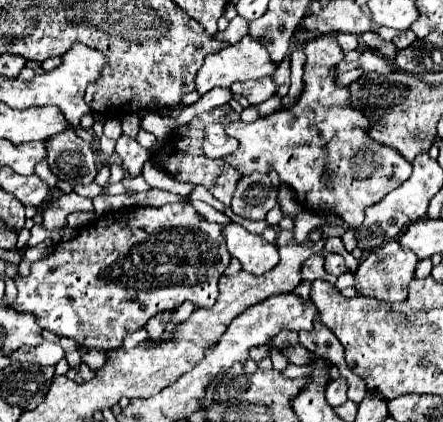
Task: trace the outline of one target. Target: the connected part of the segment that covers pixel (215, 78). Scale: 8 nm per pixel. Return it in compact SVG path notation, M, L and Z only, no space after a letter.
M244 37L234 45L224 47L222 51L210 53L202 65L202 71L198 71L194 83L196 83L196 91L200 95L208 93L214 87L230 87L236 81L246 81L246 79L260 79L260 77L268 77L276 71L276 65L270 61L266 47L262 45L262 41L252 39L252 37Z

